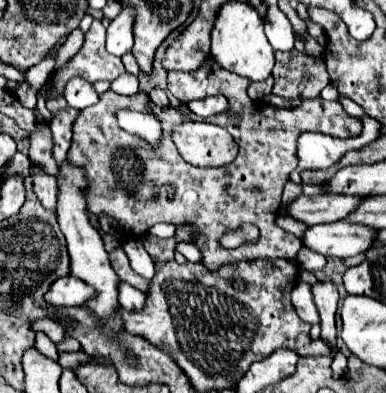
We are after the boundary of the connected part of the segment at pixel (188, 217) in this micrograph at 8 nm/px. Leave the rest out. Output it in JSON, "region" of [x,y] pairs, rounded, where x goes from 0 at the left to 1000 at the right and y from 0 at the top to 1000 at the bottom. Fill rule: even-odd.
{"region":[[[290,232],[264,237],[264,242],[259,242],[259,257],[254,257],[249,267],[238,267],[238,272],[212,277],[207,293],[202,293],[202,303],[192,308],[192,349],[187,349],[187,369],[181,369],[181,384],[176,384],[176,399],[171,399],[171,405],[176,405],[176,415],[223,430],[218,440],[223,440],[223,455],[228,455],[228,481],[223,481],[218,501],[223,501],[228,532],[233,532],[244,547],[275,542],[275,547],[301,552],[301,557],[311,562],[311,573],[321,578],[321,588],[326,588],[326,593],[342,593],[342,598],[373,598],[373,593],[378,593],[394,573],[404,573],[404,567],[446,567],[451,578],[497,573],[497,583],[503,583],[503,593],[508,593],[503,623],[518,634],[518,644],[523,644],[523,664],[518,664],[518,669],[523,669],[534,684],[570,684],[570,679],[580,679],[580,674],[606,674],[606,669],[622,669],[622,664],[658,664],[658,659],[674,659],[674,654],[710,654],[710,659],[715,659],[715,654],[767,654],[767,649],[772,649],[772,639],[777,639],[772,603],[762,603],[756,593],[741,593],[741,588],[731,588],[725,578],[710,573],[710,557],[715,557],[715,547],[720,547],[720,537],[725,537],[720,517],[725,517],[731,476],[736,476],[736,466],[746,461],[751,440],[762,435],[762,374],[720,374],[720,333],[725,333],[725,328],[772,344],[772,338],[777,338],[777,323],[808,323],[808,333],[834,333],[834,338],[850,338],[850,344],[860,344],[860,349],[886,349],[886,354],[896,354],[896,349],[922,349],[922,344],[938,338],[938,308],[922,303],[922,298],[907,298],[907,293],[886,277],[886,267],[881,267],[876,257],[845,257],[845,252],[834,252],[834,247],[813,247],[813,252],[793,252],[788,262],[777,262],[777,267],[762,272],[762,277],[715,277],[715,272],[684,262],[684,257],[653,257],[653,252],[637,247],[637,252],[622,252],[622,257],[596,257],[596,288],[585,288],[585,293],[560,293],[560,298],[539,303],[539,308],[549,308],[549,313],[560,313],[560,318],[570,318],[570,323],[585,323],[585,328],[601,338],[606,359],[622,369],[617,399],[611,399],[596,420],[560,425],[560,430],[523,430],[523,425],[503,425],[503,420],[482,415],[482,410],[466,399],[466,389],[461,389],[461,379],[456,379],[456,369],[451,369],[451,359],[446,359],[446,338],[430,333],[430,298],[446,298],[446,293],[430,293],[430,282],[409,293],[409,303],[420,303],[420,313],[425,313],[425,354],[420,354],[420,374],[415,374],[415,379],[394,379],[394,374],[389,374],[378,359],[368,359],[363,349],[337,344],[337,338],[326,338],[326,333],[316,333],[316,328],[306,323],[301,298],[295,298],[295,282],[301,282],[301,277],[316,277],[316,272],[321,272],[321,277],[347,277],[347,282],[378,282],[378,262],[383,262],[383,242],[378,242],[378,237],[352,237],[352,242],[342,242],[342,247],[301,242],[301,237],[290,237]],[[394,471],[409,471],[409,501],[399,501]],[[632,567],[658,567],[658,573],[668,573],[668,583],[674,583],[668,613],[658,613],[658,618],[632,618],[632,623],[622,623],[617,634],[585,634],[585,628],[575,628],[575,623],[570,623],[575,598],[591,593],[591,588],[617,588]]]}

